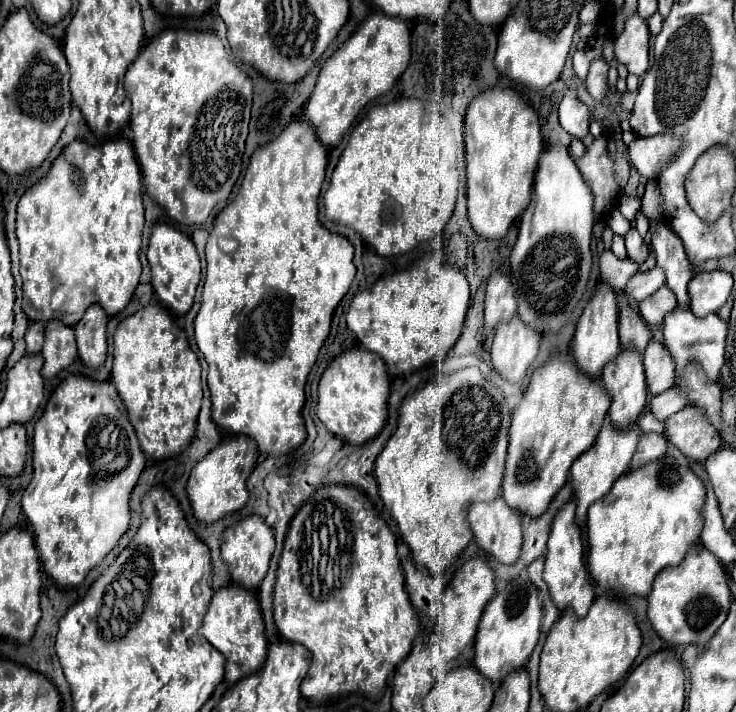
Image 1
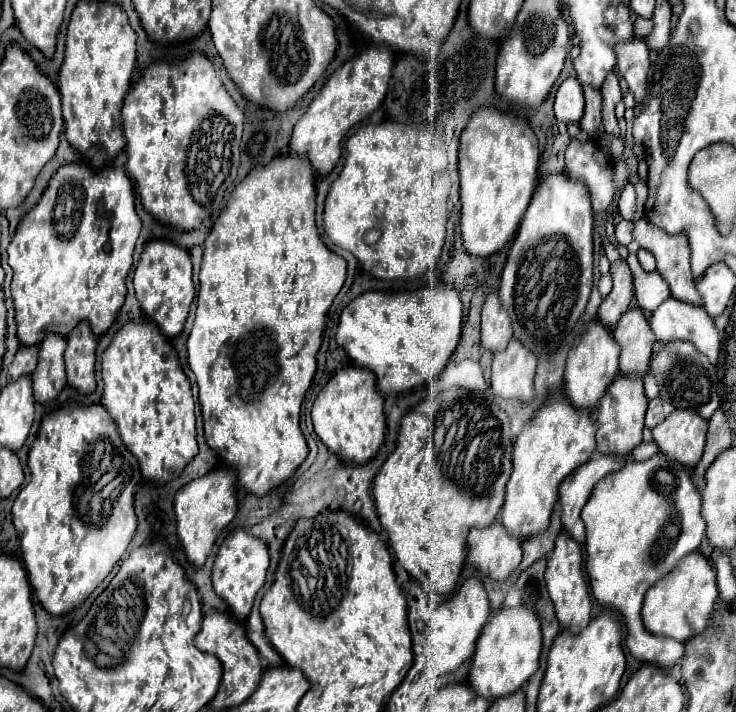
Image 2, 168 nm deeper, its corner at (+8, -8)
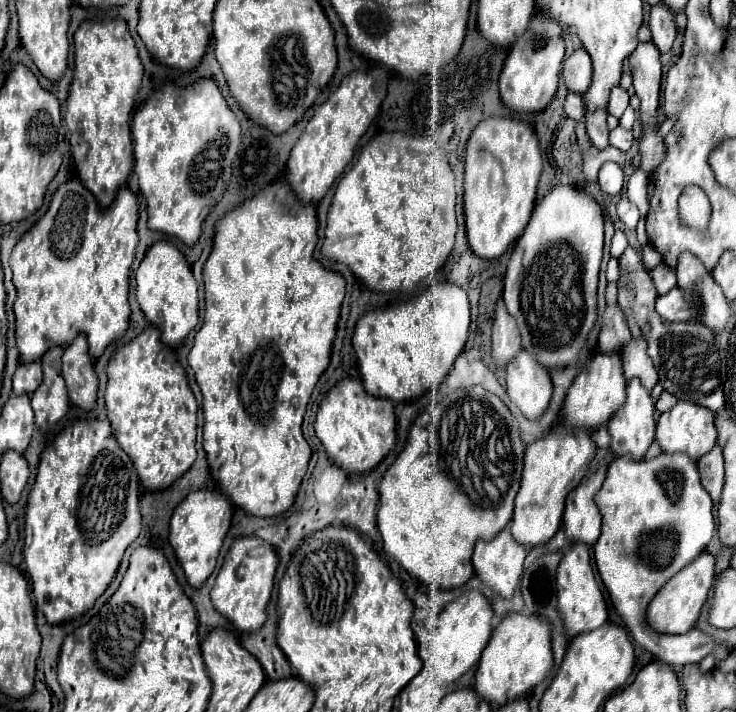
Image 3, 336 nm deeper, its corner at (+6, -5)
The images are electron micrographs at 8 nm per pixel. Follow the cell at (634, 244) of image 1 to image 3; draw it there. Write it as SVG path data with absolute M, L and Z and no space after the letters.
M620 201L616 205L616 209L618 209L618 219L626 225L626 229L636 229L636 223L640 219L638 209L632 203L628 203L628 201Z

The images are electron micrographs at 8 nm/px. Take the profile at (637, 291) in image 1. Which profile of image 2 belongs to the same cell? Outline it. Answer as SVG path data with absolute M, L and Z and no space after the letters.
M620 260L612 268L612 280L614 280L614 288L604 298L604 302L600 304L600 310L598 310L600 322L608 328L614 328L614 324L628 310L628 306L632 304L632 298L634 298L634 280L632 280L632 272L630 272L626 260Z

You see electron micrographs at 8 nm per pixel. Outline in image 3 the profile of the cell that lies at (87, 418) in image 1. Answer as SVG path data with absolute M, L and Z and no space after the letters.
M96 417L96 419L78 419L78 421L72 421L68 427L64 427L56 435L56 439L52 443L48 443L48 449L42 451L40 463L38 463L36 481L34 481L32 489L30 489L28 503L26 503L26 509L24 509L24 531L26 531L26 537L24 537L24 563L26 563L28 577L32 581L32 593L34 593L36 607L46 615L48 623L54 625L54 623L62 623L62 621L68 621L68 619L84 615L94 605L94 601L106 591L106 587L114 579L114 573L116 573L116 569L120 565L120 559L122 559L126 547L140 535L142 521L140 521L138 497L140 497L140 481L138 481L138 473L134 469L134 463L120 449L120 445L116 443L116 439L112 435L112 429L110 429L110 423L106 419L98 419Z

